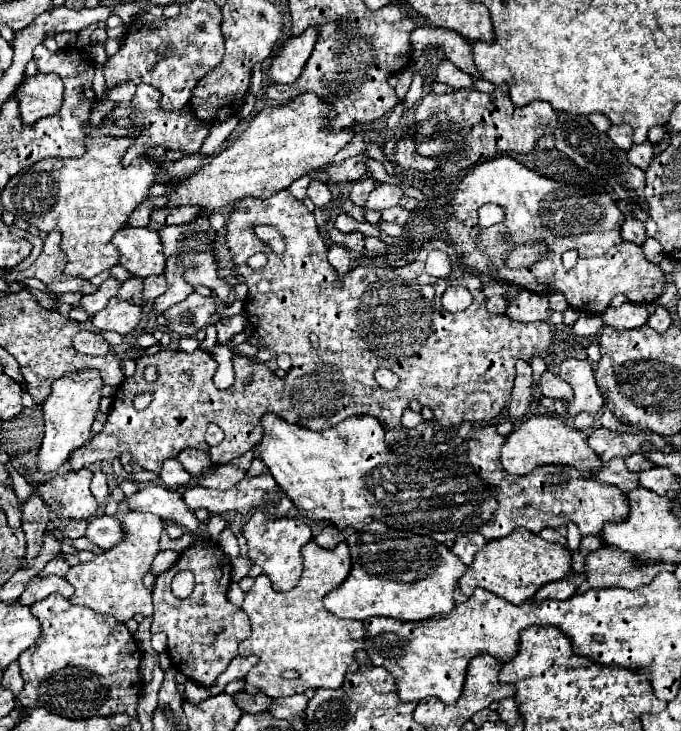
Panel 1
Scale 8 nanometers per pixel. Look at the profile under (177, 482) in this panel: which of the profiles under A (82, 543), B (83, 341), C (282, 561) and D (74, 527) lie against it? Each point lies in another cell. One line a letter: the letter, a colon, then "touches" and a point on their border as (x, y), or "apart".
A: apart
B: apart
C: apart
D: apart

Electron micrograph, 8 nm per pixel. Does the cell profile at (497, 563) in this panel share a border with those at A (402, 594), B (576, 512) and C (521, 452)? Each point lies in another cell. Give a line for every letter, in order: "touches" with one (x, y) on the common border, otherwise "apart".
A: touches (461, 576)
B: touches (513, 530)
C: apart

